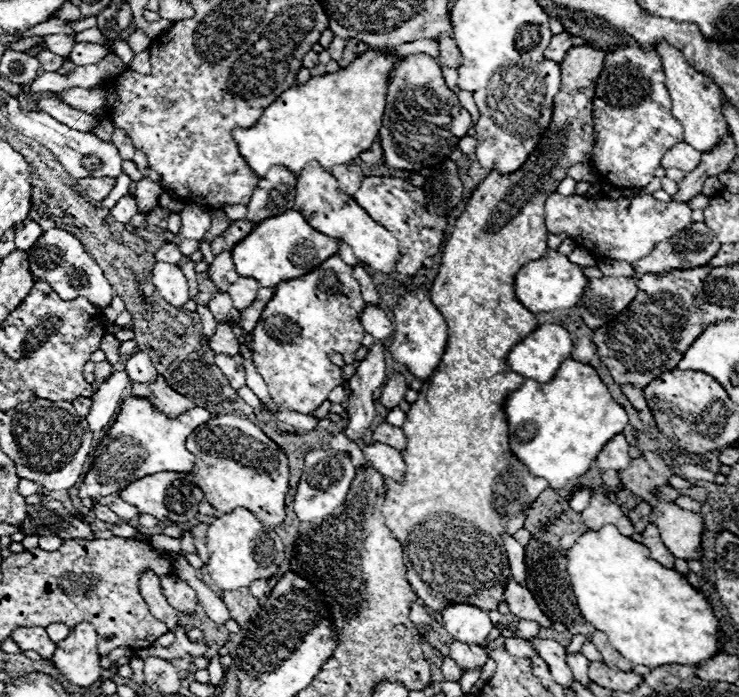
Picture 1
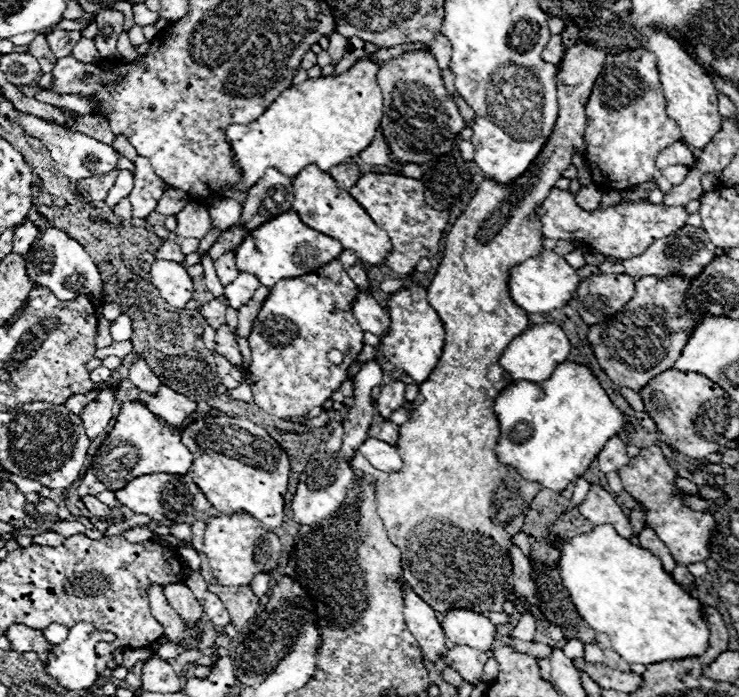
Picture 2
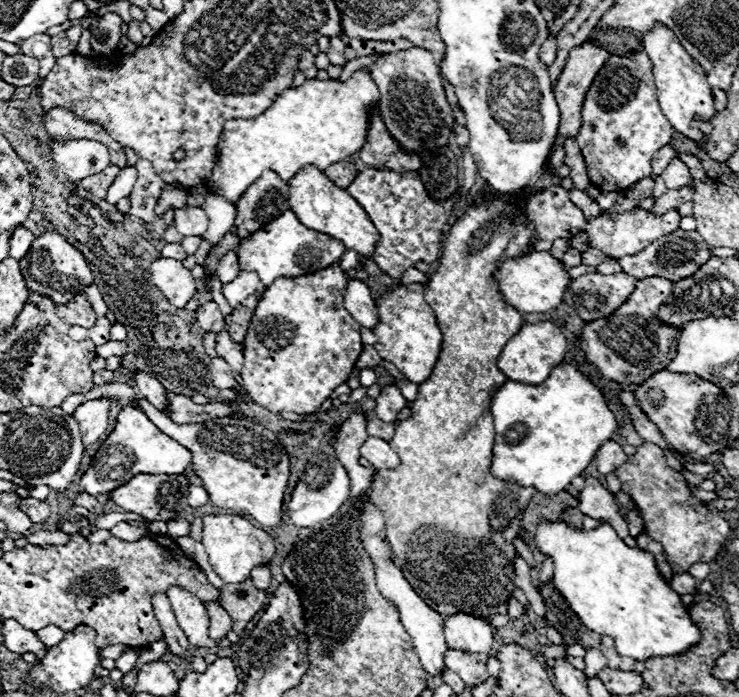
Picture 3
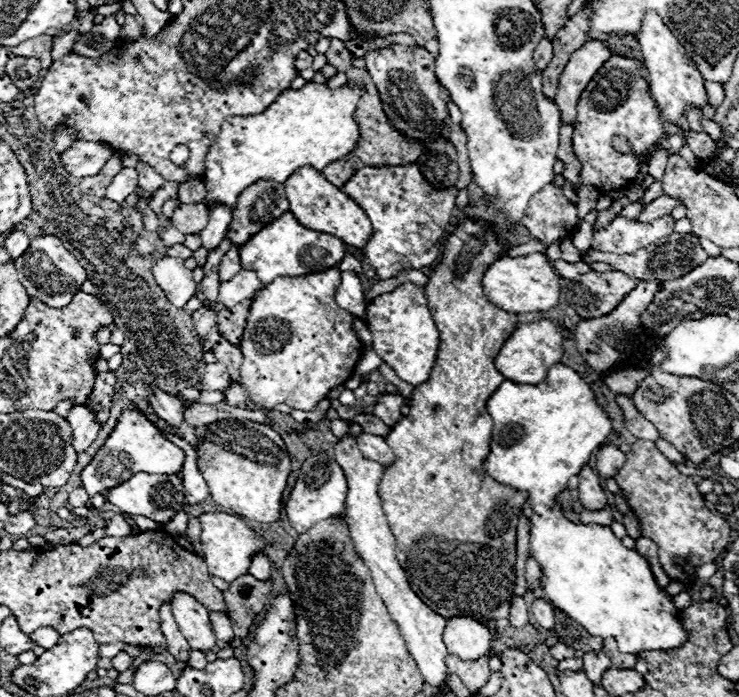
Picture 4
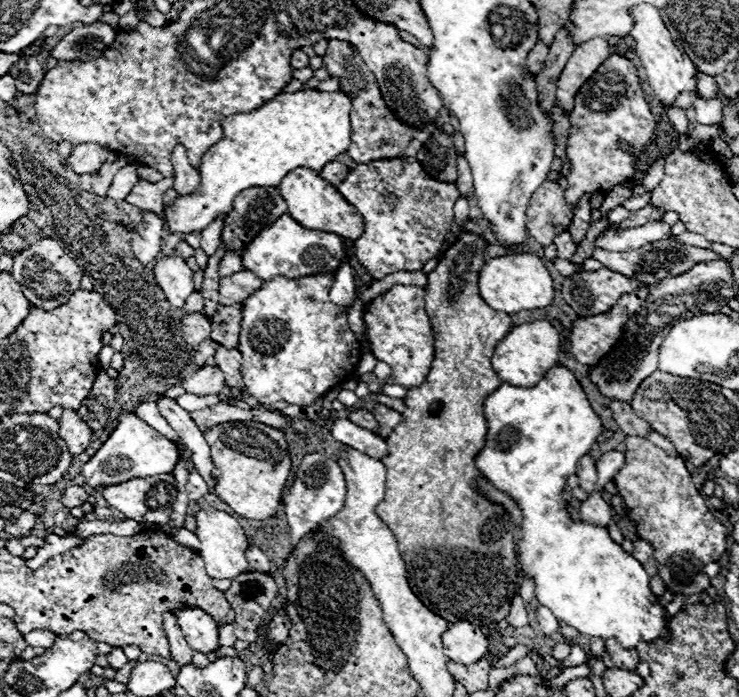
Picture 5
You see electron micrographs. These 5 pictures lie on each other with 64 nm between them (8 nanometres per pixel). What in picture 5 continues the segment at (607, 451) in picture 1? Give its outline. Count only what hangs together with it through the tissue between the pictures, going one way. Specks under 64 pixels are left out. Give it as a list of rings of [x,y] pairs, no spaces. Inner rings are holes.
[[[610,450],[604,452],[598,460],[596,460],[596,472],[598,472],[598,492],[604,488],[604,484],[608,484],[614,474],[624,466],[624,452],[618,450]]]

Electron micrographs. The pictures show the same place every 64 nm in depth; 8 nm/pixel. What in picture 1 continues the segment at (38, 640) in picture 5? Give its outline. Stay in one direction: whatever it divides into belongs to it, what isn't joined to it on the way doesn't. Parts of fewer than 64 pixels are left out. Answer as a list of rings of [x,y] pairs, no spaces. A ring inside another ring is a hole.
[[[50,624],[46,628],[46,632],[48,632],[48,636],[50,636],[52,642],[60,642],[60,640],[64,640],[70,634],[70,628],[66,628],[64,624]]]

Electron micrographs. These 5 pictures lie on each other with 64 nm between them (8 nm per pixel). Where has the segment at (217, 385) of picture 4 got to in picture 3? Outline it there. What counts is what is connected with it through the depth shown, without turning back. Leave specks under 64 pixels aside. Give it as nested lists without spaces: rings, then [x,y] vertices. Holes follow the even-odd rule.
[[[218,356],[212,358],[212,362],[210,362],[210,374],[214,376],[214,386],[218,386],[220,390],[234,388],[240,382],[238,374],[234,374],[230,370],[230,366],[226,362],[222,362],[222,358],[218,358]]]

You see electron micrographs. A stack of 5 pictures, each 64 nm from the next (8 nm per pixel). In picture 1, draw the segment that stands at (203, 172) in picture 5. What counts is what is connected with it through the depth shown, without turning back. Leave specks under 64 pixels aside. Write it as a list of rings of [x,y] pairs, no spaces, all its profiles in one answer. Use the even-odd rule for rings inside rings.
[[[366,50],[352,64],[338,72],[316,76],[304,84],[294,84],[292,88],[288,88],[270,108],[266,108],[262,118],[252,128],[234,130],[234,138],[248,166],[262,178],[272,166],[286,166],[288,170],[298,174],[310,160],[316,160],[322,168],[330,170],[332,166],[348,164],[350,160],[358,158],[360,152],[366,152],[378,136],[386,108],[388,76],[394,70],[394,64],[398,64],[400,60],[402,56],[388,56],[386,50]],[[186,204],[184,210],[180,212],[180,218],[182,218],[180,238],[194,238],[194,240],[202,240],[206,236],[212,221],[210,211],[197,204]]]

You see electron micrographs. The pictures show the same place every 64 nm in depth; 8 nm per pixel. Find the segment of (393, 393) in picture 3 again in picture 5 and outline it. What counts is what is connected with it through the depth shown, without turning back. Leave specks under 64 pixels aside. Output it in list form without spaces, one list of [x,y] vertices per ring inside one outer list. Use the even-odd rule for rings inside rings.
[[[376,404],[372,414],[374,414],[374,418],[378,418],[378,424],[380,424],[378,436],[382,436],[382,438],[386,438],[394,430],[394,426],[398,426],[402,422],[402,414],[384,404]]]

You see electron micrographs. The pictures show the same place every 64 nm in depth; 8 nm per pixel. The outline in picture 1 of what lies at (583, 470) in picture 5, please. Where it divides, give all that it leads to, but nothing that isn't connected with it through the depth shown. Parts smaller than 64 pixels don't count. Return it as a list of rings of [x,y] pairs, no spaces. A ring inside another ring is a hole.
[[[592,496],[590,506],[582,512],[582,520],[588,526],[588,530],[600,530],[606,524],[614,524],[620,530],[620,534],[628,538],[634,534],[632,522],[624,516],[622,508],[616,506],[608,496]]]

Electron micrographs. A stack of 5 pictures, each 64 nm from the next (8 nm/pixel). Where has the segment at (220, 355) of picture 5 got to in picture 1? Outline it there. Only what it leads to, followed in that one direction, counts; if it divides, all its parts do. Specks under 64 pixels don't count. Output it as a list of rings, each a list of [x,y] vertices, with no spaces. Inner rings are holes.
[[[222,322],[216,326],[214,334],[208,340],[208,346],[216,354],[238,354],[238,350],[240,350],[240,342],[234,334],[234,328],[228,322]]]

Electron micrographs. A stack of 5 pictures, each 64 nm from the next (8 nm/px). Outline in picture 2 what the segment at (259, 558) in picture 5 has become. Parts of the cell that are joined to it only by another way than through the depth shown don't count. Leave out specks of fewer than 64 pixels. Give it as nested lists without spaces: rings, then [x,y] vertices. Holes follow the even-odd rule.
[[[258,573],[254,576],[250,586],[256,596],[262,597],[269,591],[269,584],[270,575],[268,573]]]

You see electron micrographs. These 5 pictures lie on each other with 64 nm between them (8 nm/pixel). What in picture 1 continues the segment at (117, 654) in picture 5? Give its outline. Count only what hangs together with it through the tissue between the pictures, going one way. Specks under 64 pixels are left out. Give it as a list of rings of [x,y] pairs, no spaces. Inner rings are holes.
[[[180,625],[176,628],[175,638],[177,641],[169,648],[150,646],[148,648],[142,648],[142,650],[134,650],[130,658],[140,656],[140,658],[144,660],[146,656],[158,656],[160,658],[164,658],[165,660],[172,661],[173,659],[181,658],[185,654],[192,654],[198,657],[203,656],[208,649],[208,645],[205,642],[191,643],[186,638],[184,627]]]

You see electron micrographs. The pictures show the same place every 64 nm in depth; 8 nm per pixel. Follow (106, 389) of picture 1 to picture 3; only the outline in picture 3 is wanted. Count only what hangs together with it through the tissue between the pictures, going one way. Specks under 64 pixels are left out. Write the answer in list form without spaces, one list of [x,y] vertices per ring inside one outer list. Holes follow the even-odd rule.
[[[110,398],[90,400],[76,408],[74,418],[78,418],[86,446],[96,442],[106,432],[108,416],[110,416]]]

